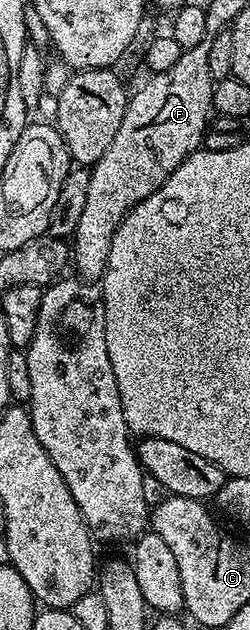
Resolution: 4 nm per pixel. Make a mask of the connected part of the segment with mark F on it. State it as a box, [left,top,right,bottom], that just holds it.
[70,43,214,281]

